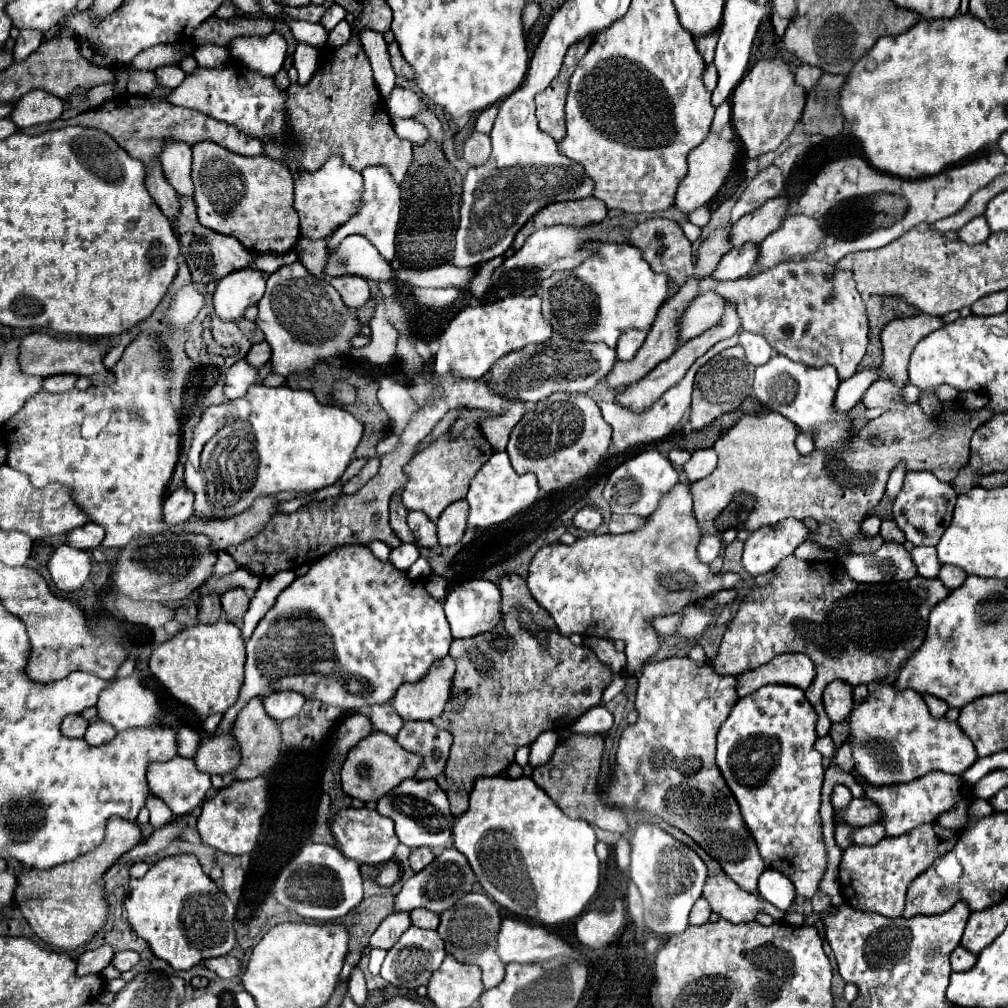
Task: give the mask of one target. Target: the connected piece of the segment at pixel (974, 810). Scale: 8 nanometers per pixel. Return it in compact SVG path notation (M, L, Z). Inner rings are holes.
M974 800L974 802L970 804L970 808L968 808L968 824L976 822L976 820L980 820L980 818L986 818L986 816L990 816L992 812L994 812L994 808L990 806L988 800Z

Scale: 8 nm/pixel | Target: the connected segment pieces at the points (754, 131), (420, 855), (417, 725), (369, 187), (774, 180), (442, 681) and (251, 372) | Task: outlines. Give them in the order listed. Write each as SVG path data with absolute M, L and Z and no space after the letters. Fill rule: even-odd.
M758 60L732 94L732 124L738 138L746 146L746 154L750 158L758 158L766 152L776 150L800 120L804 102L806 90L796 86L792 72L784 60Z
M416 848L410 854L410 866L414 872L420 872L422 868L426 868L430 862L434 860L434 854L430 848Z
M406 722L396 736L396 742L404 750L416 752L424 758L422 766L416 770L418 780L436 778L444 772L452 746L450 732L438 730L432 722Z
M370 166L362 172L364 176L364 194L362 194L362 206L358 212L342 224L330 238L328 248L336 248L338 242L342 242L350 234L360 234L366 236L386 260L394 258L394 240L396 240L396 230L398 230L398 220L400 220L400 188L394 184L392 176L384 166Z
M768 166L766 170L758 172L758 176L750 182L750 186L742 192L740 200L734 204L730 212L730 222L736 222L744 214L760 208L766 200L780 196L782 192L782 172L776 166Z
M446 656L432 664L430 674L416 684L402 684L392 698L392 706L404 718L404 721L430 721L444 710L444 704L450 696L452 676L456 664Z
M238 360L236 364L232 364L226 372L226 380L224 380L224 396L228 400L240 398L246 394L248 386L256 382L258 370L252 368L246 360Z

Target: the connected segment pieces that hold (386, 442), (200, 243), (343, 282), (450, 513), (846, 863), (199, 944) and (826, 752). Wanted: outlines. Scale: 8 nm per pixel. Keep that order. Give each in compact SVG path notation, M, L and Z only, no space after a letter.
M390 434L390 436L386 436L380 444L378 444L378 458L382 458L384 454L388 454L388 452L392 452L392 448L396 448L396 444L398 444L400 440L398 440L398 436L396 434Z
M178 194L178 202L180 202L180 214L178 214L178 218L176 218L176 232L178 232L178 236L180 236L182 256L184 256L186 262L188 262L188 268L190 268L190 272L192 272L194 282L198 282L198 284L200 284L200 282L204 282L204 284L218 282L218 280L222 280L224 276L228 276L230 272L240 270L240 268L252 264L250 252L248 252L236 238L218 234L218 232L214 232L214 230L208 230L208 228L204 228L204 226L198 222L194 198L190 198L190 196L180 196L180 194Z
M340 276L340 278L332 278L330 284L342 296L344 304L348 308L352 308L352 310L362 308L372 298L372 292L370 292L368 282L364 278L360 278L360 276Z
M458 500L458 502L450 504L440 514L440 518L436 520L436 526L438 526L438 542L442 546L452 546L462 540L462 536L466 532L466 516L468 516L466 500Z
M938 822L920 824L908 834L884 838L876 846L848 846L840 862L840 890L844 902L856 910L876 912L886 918L902 916L906 892L912 880L922 874L938 856L944 856L958 842L960 830L942 828Z
M194 854L166 856L150 866L142 878L130 878L130 890L124 898L124 910L128 912L128 922L134 932L144 938L160 960L166 960L174 970L190 970L192 966L228 954L236 944L234 932L234 904L222 888L218 888L208 874L204 874L198 858Z
M822 736L816 740L814 748L824 756L824 758L832 758L834 756L834 740L830 736Z

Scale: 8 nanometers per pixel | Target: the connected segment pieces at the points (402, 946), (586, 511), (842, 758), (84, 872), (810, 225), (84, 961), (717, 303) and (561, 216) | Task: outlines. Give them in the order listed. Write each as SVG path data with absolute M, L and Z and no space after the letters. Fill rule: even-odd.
M410 926L400 936L400 940L394 944L394 948L388 950L386 960L382 964L382 970L380 970L380 976L394 986L414 990L418 986L428 984L428 978L440 968L444 956L446 956L444 940L438 936L436 930L424 930L424 928L418 928L418 926Z
M582 508L576 516L574 516L574 526L580 528L580 530L586 530L586 532L594 532L598 526L602 524L602 516L598 510L594 508Z
M842 744L842 746L840 746L840 750L838 750L836 756L834 756L834 764L836 764L836 768L842 770L842 772L852 772L854 762L852 762L850 744Z
M112 816L106 822L104 840L94 850L78 856L68 864L60 864L48 870L38 868L18 870L16 902L20 904L18 910L24 914L34 934L40 940L64 948L68 952L88 944L104 928L108 918L108 900L104 888L100 886L100 878L120 856L124 856L130 848L134 848L140 842L140 838L142 832L136 822Z
M798 214L788 216L778 230L760 242L760 252L756 260L756 272L774 268L794 256L808 256L816 252L818 244L824 240L824 230L820 220Z
M100 946L96 950L86 950L80 958L78 958L78 968L76 974L84 976L84 974L100 974L114 956L114 948L112 946Z
M704 292L696 296L678 320L678 340L680 344L706 332L724 312L724 298L716 292Z
M592 196L584 200L574 200L574 202L556 202L556 204L550 204L548 208L542 208L528 224L524 224L524 228L518 232L512 246L516 250L524 246L526 238L538 228L548 228L548 226L558 226L558 224L584 228L584 226L600 224L606 216L608 216L606 204Z

